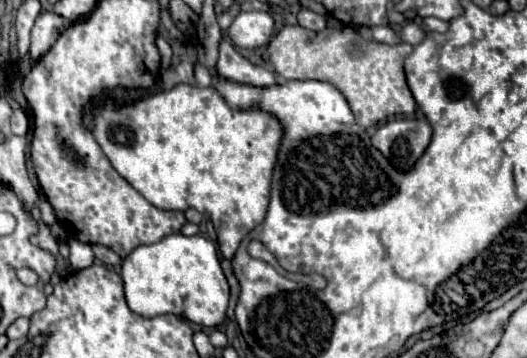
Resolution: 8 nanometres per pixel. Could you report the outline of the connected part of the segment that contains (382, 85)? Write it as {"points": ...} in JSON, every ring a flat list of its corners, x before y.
{"points":[[287,25,283,27,273,41,269,43,265,51,265,59,273,63,275,73,283,79,319,79,333,83,349,101,349,107,357,119,357,123,365,129,379,125,379,121,385,121,391,115,413,115,415,113,415,99,411,95,411,89,405,79,405,69,403,61,405,57,413,51,409,43,399,43,399,45,383,45,377,41,367,41,363,39,353,27,325,27,323,31,309,31,301,25]]}

